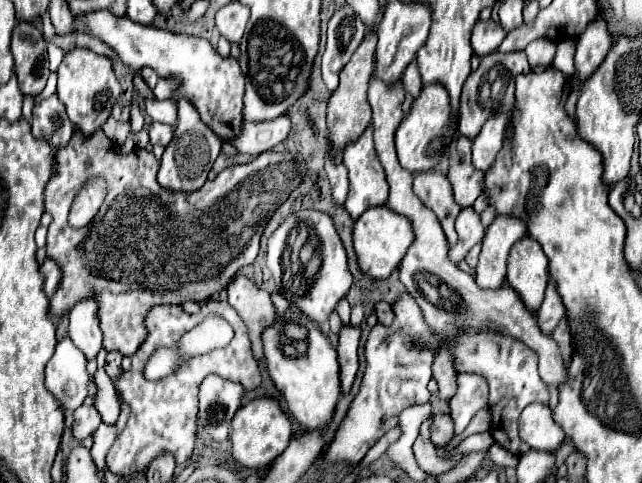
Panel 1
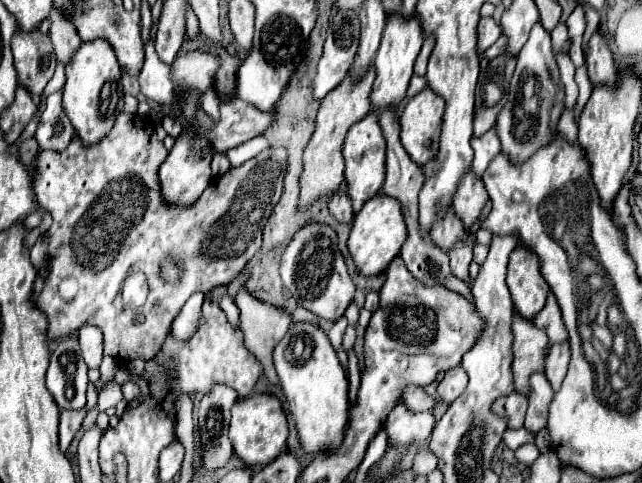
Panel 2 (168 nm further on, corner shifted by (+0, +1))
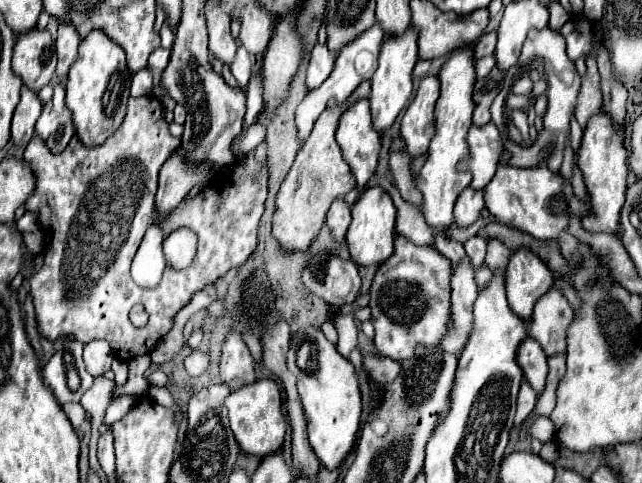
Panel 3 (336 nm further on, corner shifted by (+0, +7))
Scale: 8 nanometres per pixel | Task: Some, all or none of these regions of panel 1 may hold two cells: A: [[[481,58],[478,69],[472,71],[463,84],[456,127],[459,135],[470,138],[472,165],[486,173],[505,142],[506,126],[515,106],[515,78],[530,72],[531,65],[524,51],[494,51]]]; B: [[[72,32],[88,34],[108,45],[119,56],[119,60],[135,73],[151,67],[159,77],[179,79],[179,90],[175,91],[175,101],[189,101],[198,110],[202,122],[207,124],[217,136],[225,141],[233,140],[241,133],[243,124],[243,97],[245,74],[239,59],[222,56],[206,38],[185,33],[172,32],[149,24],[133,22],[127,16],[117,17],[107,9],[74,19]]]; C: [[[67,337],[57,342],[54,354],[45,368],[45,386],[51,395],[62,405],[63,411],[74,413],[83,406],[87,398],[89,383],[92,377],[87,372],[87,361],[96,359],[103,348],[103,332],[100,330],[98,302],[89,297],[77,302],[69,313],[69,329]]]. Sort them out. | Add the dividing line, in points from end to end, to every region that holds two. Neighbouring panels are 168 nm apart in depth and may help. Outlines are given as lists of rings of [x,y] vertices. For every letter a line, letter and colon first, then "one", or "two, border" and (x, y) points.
A: two, border (509, 114), (500, 113), (493, 115), (471, 141)
B: one
C: two, border (67, 337), (70, 338), (87, 360)

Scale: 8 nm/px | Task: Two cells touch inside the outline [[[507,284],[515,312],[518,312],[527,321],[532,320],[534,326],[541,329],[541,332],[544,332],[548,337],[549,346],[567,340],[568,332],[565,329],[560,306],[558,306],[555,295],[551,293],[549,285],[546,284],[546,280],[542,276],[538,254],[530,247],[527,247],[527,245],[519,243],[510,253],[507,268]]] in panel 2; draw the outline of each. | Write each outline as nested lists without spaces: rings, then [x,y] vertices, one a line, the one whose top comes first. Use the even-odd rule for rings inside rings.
[[[521,243],[509,255],[507,284],[515,312],[527,321],[542,311],[551,292],[542,276],[538,254]]]
[[[551,292],[548,293],[547,301],[542,311],[537,313],[532,323],[548,337],[549,346],[563,342],[568,338],[568,332],[565,329],[560,306],[558,306],[555,295]]]

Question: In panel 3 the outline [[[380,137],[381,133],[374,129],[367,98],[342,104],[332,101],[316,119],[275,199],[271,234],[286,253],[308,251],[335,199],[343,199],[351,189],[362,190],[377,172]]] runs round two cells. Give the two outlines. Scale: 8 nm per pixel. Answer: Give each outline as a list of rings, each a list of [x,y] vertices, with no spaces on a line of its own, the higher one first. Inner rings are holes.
[[[362,98],[348,103],[346,111],[339,116],[339,121],[337,121],[335,138],[342,149],[344,160],[355,175],[359,190],[362,190],[364,185],[371,179],[371,175],[377,172],[377,163],[381,150],[380,137],[381,133],[375,131],[372,123],[369,99]]]
[[[332,101],[316,119],[310,136],[299,148],[292,168],[276,195],[271,234],[286,253],[308,251],[335,199],[343,199],[351,189],[357,188],[355,175],[344,160],[335,138],[337,121],[347,106],[348,102],[339,104]]]

